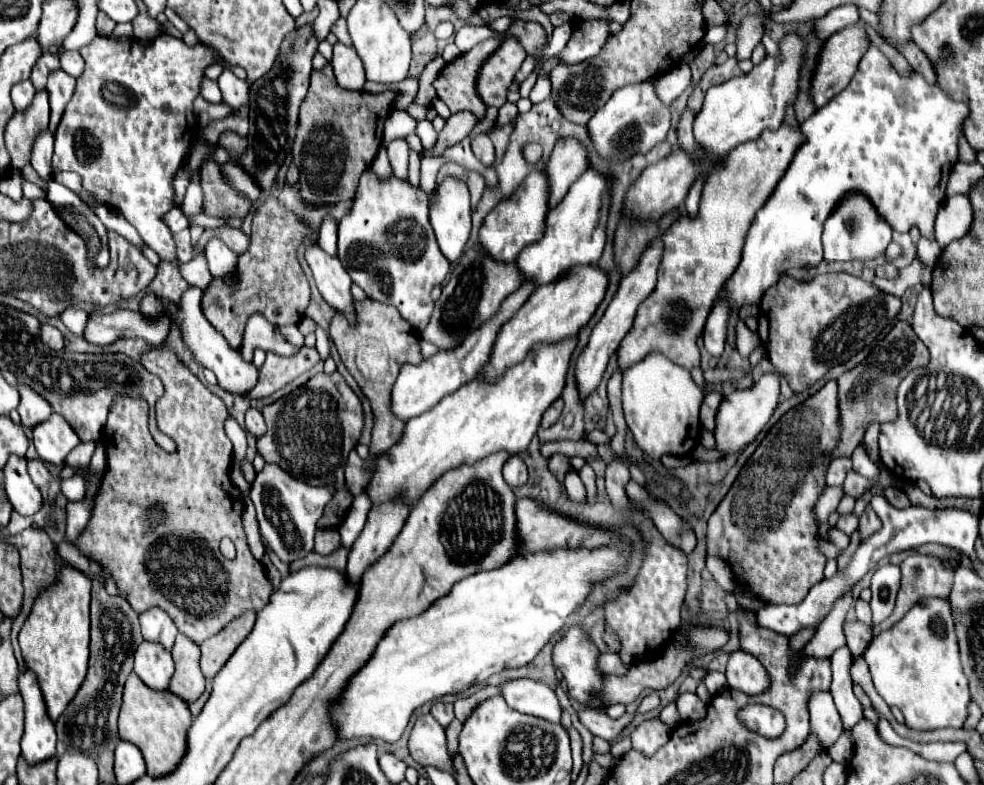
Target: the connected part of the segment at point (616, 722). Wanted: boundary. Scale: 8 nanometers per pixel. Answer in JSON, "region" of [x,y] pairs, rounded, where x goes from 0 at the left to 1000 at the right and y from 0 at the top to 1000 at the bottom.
{"region":[[[598,903],[598,906],[589,906],[587,908],[591,924],[602,934],[602,936],[608,936],[616,944],[626,944],[630,936],[632,936],[632,929],[636,929],[640,921],[642,921],[642,911],[632,911],[630,916],[620,916],[616,908],[612,906],[604,906],[604,903]]]}

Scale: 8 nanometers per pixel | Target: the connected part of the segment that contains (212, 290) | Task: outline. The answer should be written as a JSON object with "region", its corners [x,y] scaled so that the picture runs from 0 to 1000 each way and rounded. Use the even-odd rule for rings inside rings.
{"region":[[[270,251],[260,266],[270,266],[270,289],[266,284],[256,284],[254,317],[242,327],[242,361],[234,366],[224,355],[215,355],[203,383],[207,404],[230,429],[236,445],[244,445],[254,401],[266,399],[274,411],[287,417],[303,411],[315,383],[315,366],[301,325],[303,312],[313,299],[313,292],[297,269],[289,266],[280,251]],[[276,271],[280,271],[280,276]]]}

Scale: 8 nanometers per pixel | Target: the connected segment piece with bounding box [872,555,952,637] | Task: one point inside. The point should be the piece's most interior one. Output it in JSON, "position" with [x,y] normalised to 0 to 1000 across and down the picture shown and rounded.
{"position":[937,735]}

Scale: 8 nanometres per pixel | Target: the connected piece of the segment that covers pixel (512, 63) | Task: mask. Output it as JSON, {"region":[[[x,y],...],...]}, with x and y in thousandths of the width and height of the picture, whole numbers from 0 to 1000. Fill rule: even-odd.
{"region":[[[514,50],[488,85],[484,101],[484,116],[494,134],[510,136],[514,131],[514,113],[522,101],[522,93],[528,88],[530,78],[535,75],[533,60],[522,52]]]}

